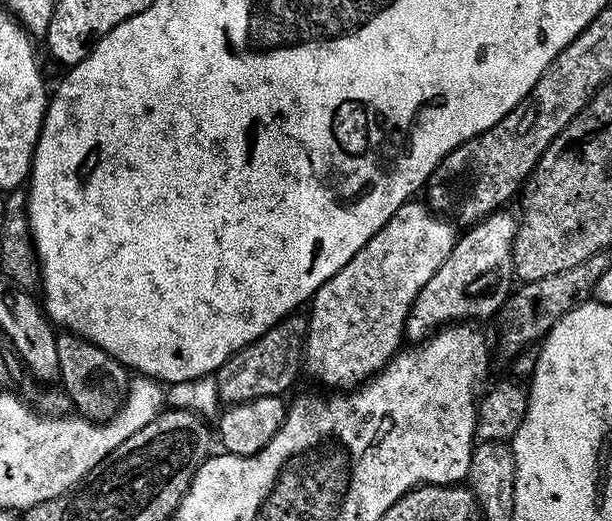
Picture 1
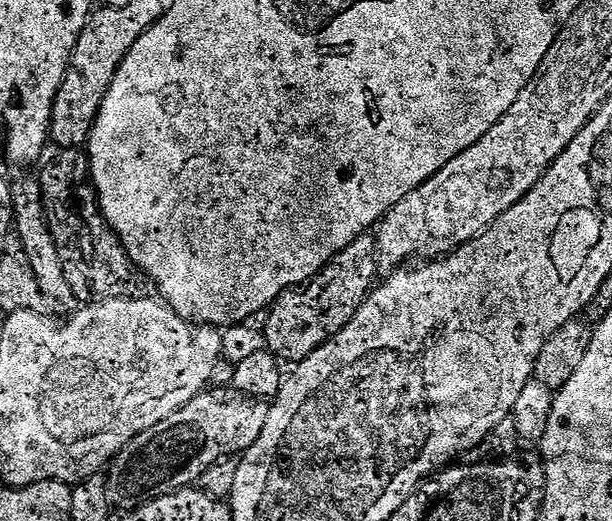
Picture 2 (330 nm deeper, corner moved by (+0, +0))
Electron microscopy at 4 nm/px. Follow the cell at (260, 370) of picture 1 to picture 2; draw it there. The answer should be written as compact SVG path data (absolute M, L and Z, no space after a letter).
M365 234L346 250L342 250L322 269L311 282L283 292L267 309L268 321L262 324L267 342L267 351L273 352L281 362L305 360L314 350L318 350L331 337L337 336L354 318L377 283L378 261L376 259L375 235Z

